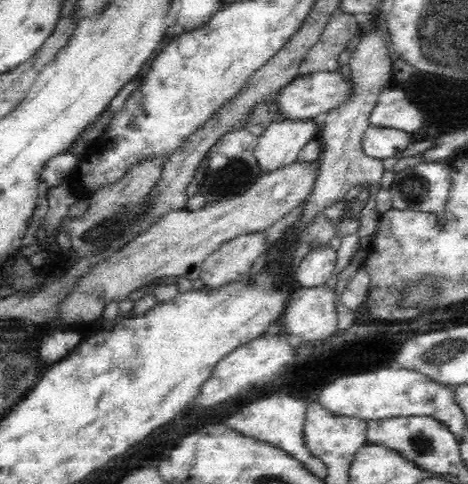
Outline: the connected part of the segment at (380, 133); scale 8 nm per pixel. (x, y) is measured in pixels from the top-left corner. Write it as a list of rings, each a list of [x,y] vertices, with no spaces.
[[[367,127],[361,144],[365,154],[373,158],[385,159],[402,152],[413,144],[412,131],[398,128]]]

